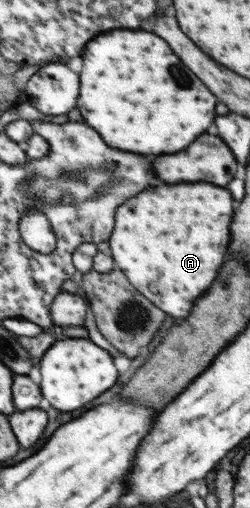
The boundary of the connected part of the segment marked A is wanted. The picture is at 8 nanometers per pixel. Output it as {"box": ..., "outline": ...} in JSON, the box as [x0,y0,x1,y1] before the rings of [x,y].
{"box":[109,183,231,319],"outline":[[[177,183],[159,185],[141,191],[139,195],[127,199],[114,213],[114,229],[110,238],[109,253],[115,267],[119,268],[129,283],[139,287],[142,295],[154,303],[155,307],[166,312],[171,318],[185,319],[190,314],[193,299],[203,295],[209,283],[215,279],[217,269],[223,263],[225,247],[229,241],[231,223],[231,195],[211,183]]]}

